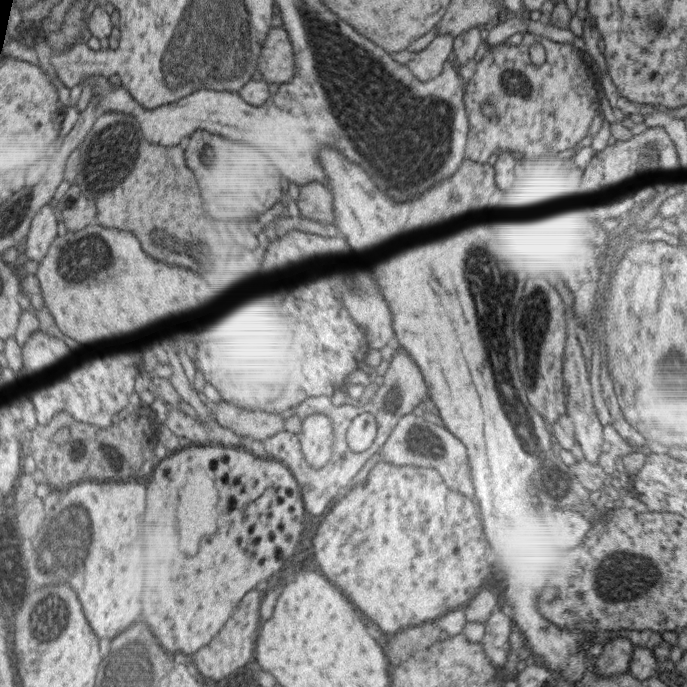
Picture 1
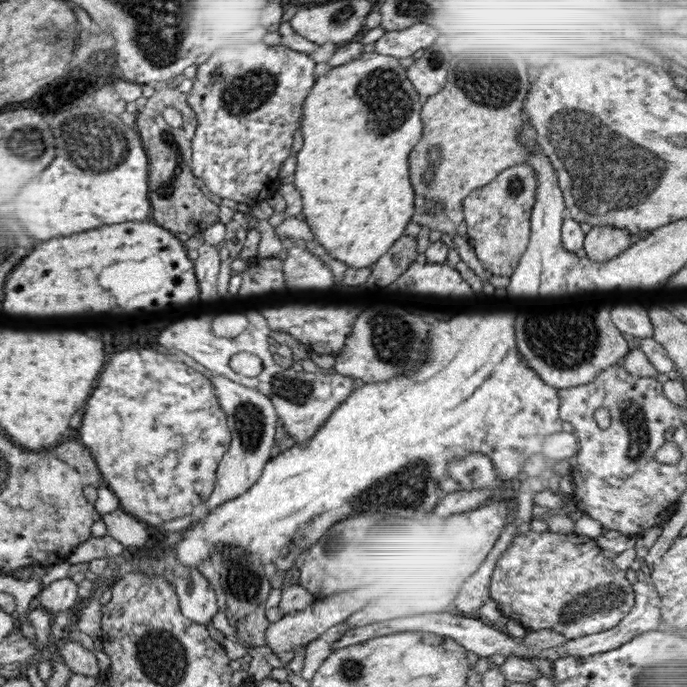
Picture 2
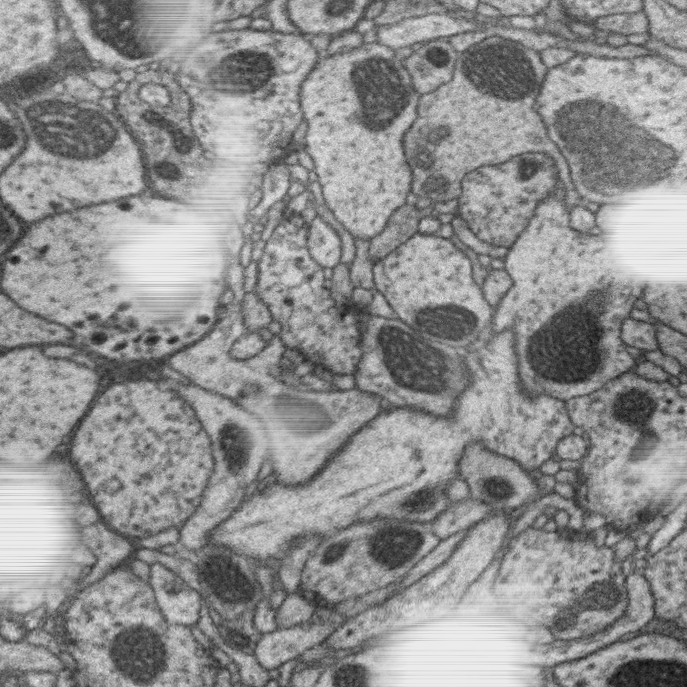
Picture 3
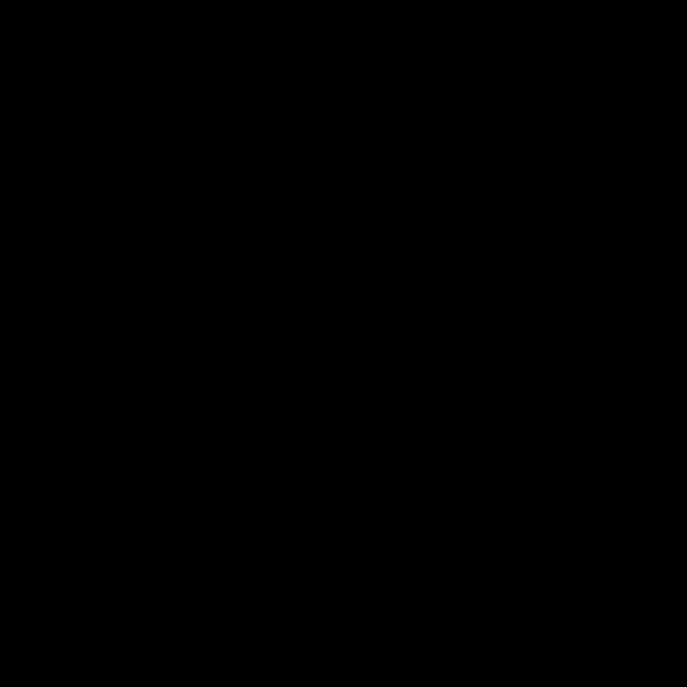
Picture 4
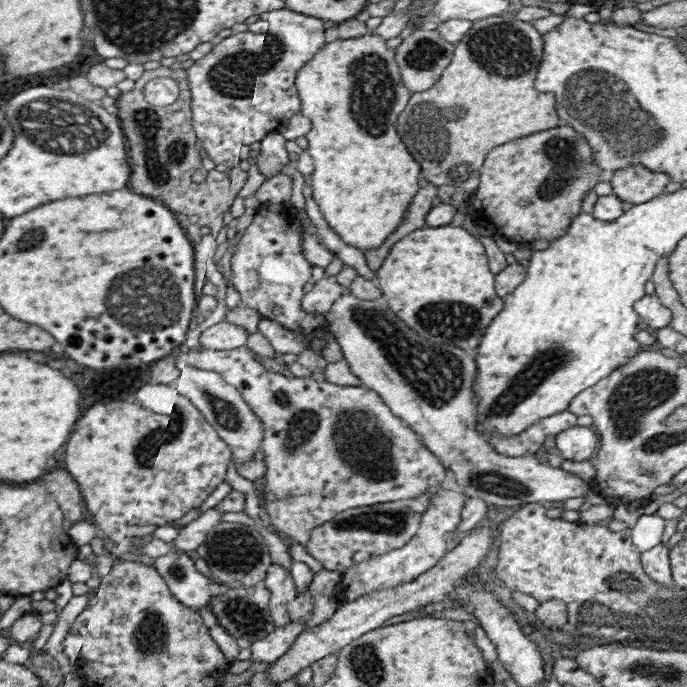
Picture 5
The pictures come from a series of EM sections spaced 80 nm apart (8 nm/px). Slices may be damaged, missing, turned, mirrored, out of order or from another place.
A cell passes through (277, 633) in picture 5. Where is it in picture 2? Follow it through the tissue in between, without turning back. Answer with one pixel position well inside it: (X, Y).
(297, 629)

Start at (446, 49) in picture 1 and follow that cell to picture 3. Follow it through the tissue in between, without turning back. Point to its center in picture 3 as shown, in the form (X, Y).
(640, 335)

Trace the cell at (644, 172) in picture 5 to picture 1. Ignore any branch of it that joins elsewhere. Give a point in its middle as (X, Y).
(276, 65)

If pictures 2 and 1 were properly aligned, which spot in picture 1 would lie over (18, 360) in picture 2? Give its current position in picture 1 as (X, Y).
(295, 657)

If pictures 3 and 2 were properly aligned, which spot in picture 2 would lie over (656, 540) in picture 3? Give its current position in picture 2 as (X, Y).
(661, 544)

